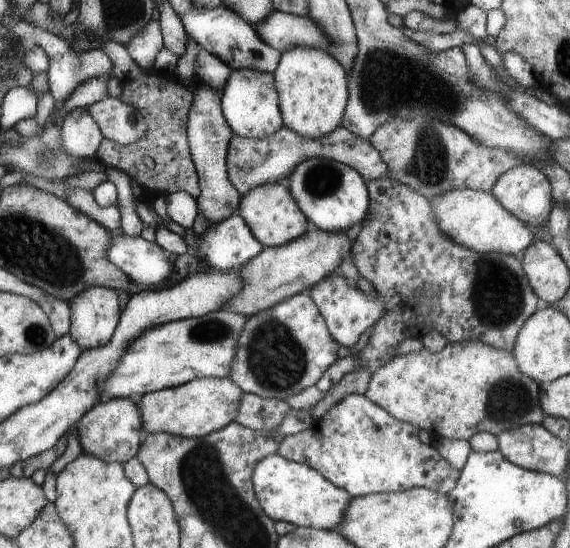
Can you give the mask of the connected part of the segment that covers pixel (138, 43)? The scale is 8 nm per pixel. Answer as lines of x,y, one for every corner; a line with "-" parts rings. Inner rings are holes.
151,20
140,33
136,33
126,45
126,51
132,59
144,69
151,72
154,68
154,59
163,47
163,35
159,20

